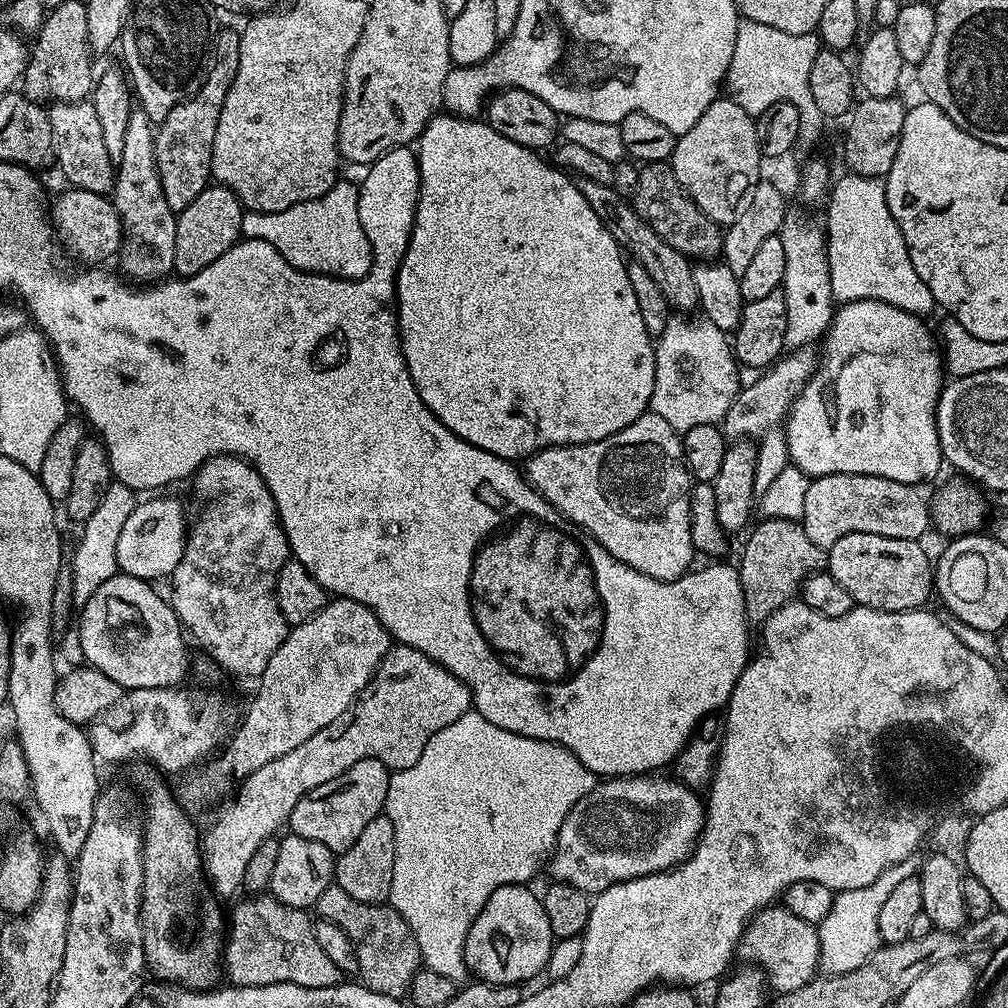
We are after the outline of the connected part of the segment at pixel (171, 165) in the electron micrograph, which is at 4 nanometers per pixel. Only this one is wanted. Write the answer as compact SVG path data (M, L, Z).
M221 27L216 33L212 69L206 82L202 82L190 99L174 106L155 129L158 178L162 178L162 194L166 194L172 212L178 214L186 210L186 206L190 206L190 202L194 202L213 179L212 151L214 134L218 131L218 114L222 114L222 105L226 102L226 94L230 94L234 74L238 74L239 57L240 32Z

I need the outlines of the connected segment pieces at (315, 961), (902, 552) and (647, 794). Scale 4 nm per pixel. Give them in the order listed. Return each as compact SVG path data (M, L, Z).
M270 894L244 900L232 912L222 949L222 972L227 983L238 988L293 984L307 988L329 988L341 983L342 974L327 954L322 954L314 920L303 908L279 904Z
M846 534L846 538L838 538L838 542L834 542L832 548L826 552L826 570L834 577L838 578L838 582L850 594L850 598L861 608L877 608L883 612L909 612L915 608L924 608L928 599L934 596L934 564L929 561L919 546L918 540L903 540L902 538L882 538L878 534Z
M641 774L623 778L608 778L597 783L586 798L582 798L566 814L562 830L558 830L556 848L550 857L553 881L569 884L578 890L595 894L618 882L633 880L666 871L684 863L700 839L706 821L706 804L687 784L675 778L659 780L656 774Z

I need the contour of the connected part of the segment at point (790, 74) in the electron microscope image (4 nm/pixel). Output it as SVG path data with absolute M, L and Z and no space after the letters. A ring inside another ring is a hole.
M737 19L734 54L730 58L726 77L727 87L732 87L730 98L738 106L742 106L742 110L749 112L753 118L762 115L766 106L774 106L774 102L794 102L802 118L800 140L803 143L814 143L820 136L820 127L826 124L826 118L820 113L818 106L814 106L814 94L810 94L810 66L814 66L814 58L820 53L821 47L816 32L786 34L786 30L774 30L774 26L762 26L762 22Z

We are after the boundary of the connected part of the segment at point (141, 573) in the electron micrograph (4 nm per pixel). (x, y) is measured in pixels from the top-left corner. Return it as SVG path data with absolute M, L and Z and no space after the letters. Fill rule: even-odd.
M160 494L157 500L137 503L134 514L126 518L126 526L122 526L122 534L118 538L117 569L125 576L133 576L139 580L157 582L171 577L172 571L182 562L184 544L188 540L190 527L189 517L184 517L184 508L176 500Z

